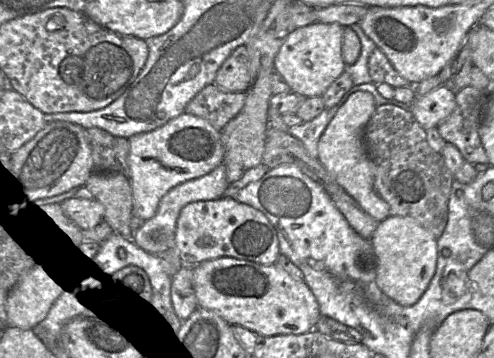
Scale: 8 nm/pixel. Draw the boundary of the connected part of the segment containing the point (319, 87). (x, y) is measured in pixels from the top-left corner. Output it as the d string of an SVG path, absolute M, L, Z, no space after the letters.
M314 22L287 35L275 57L274 68L285 78L292 92L303 97L321 97L346 70L342 57L343 29L339 23Z

